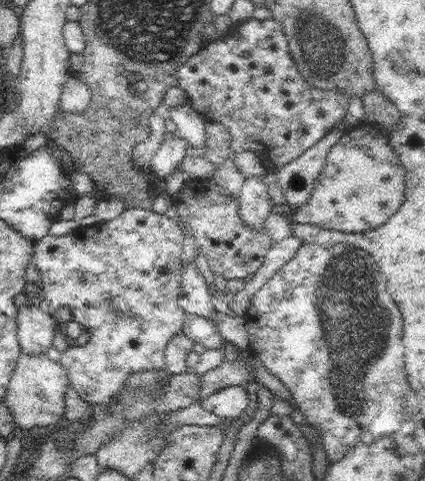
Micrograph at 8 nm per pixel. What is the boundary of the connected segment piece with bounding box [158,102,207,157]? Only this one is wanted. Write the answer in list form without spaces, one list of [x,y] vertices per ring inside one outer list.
[[[190,103],[182,106],[159,106],[159,112],[176,123],[176,133],[189,141],[191,152],[206,157],[204,152],[207,136],[205,134],[205,118]]]

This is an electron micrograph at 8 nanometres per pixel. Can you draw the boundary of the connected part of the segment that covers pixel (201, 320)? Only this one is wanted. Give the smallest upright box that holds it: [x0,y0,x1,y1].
[182,312,225,349]

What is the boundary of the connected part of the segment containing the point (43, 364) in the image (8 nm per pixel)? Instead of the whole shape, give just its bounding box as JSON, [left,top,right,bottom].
[4,352,70,429]

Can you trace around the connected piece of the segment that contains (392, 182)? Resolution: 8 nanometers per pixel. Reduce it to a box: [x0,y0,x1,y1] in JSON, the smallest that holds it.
[290,122,405,232]

